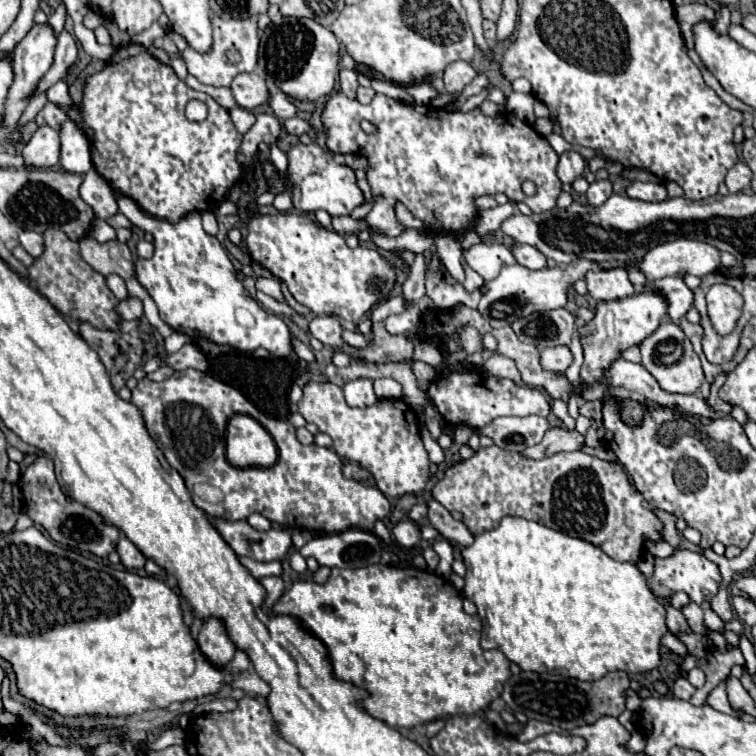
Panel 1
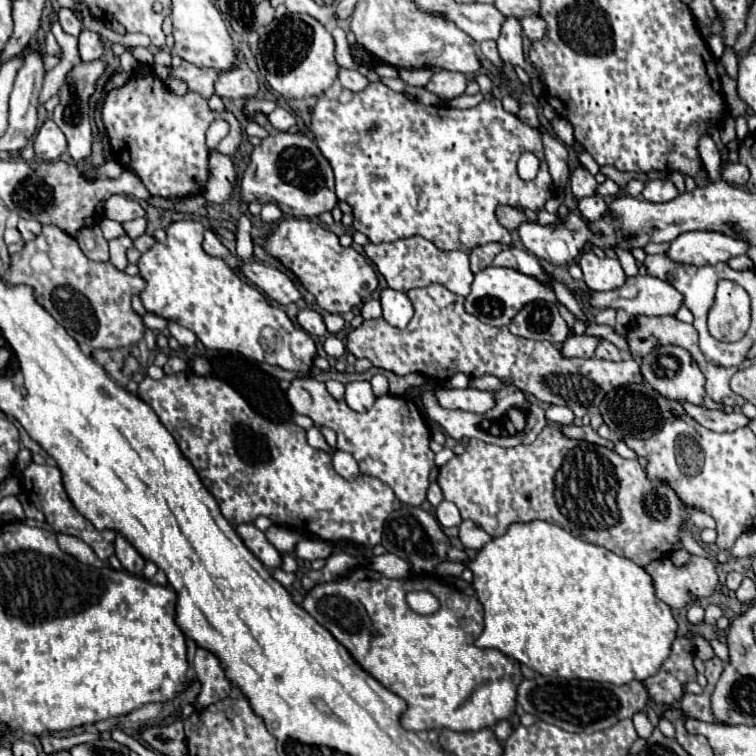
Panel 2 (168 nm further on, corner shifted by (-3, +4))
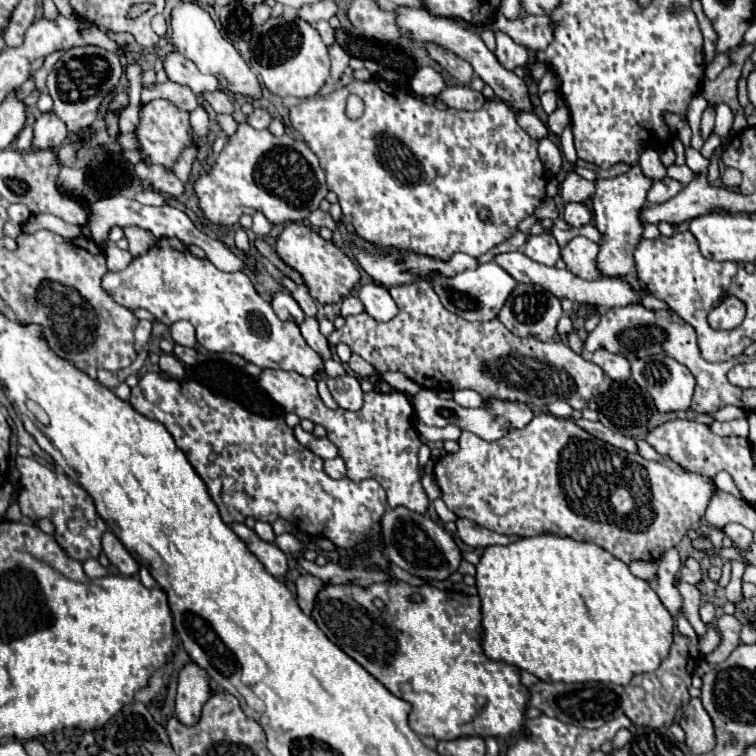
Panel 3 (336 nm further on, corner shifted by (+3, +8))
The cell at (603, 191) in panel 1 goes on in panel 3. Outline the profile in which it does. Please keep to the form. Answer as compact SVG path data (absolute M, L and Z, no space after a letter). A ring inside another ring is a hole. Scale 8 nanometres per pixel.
M569 202L565 206L565 216L563 218L573 228L579 228L579 226L585 226L585 224L591 222L591 210L583 202Z

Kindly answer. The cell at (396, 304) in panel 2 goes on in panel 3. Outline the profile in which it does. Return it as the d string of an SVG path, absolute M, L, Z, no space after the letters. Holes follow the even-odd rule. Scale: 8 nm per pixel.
M375 282L367 284L367 286L361 286L359 300L363 302L365 312L379 322L389 322L399 312L399 308L397 308L395 300L391 298L389 290L383 288L381 284L375 284Z

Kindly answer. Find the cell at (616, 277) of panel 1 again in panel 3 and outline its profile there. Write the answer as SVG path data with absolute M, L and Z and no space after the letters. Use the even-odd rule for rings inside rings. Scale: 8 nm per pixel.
M575 236L569 240L569 244L561 250L561 256L567 264L567 268L583 278L583 280L601 280L603 274L597 266L597 256L599 256L599 244L587 240L585 236Z

